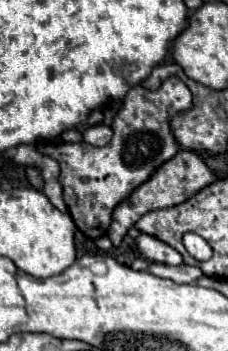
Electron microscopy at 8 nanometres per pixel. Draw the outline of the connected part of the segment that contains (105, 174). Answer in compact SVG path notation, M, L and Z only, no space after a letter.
M174 76L168 78L160 86L160 90L154 92L136 84L128 90L124 106L112 122L114 136L106 146L96 148L86 142L38 144L38 150L44 156L50 156L60 164L58 182L64 190L64 202L70 208L74 224L86 238L96 240L104 236L110 228L114 206L128 198L136 186L140 186L160 164L164 164L178 152L174 136L170 134L168 120L172 118L172 114L188 110L188 106L192 106L192 94Z

